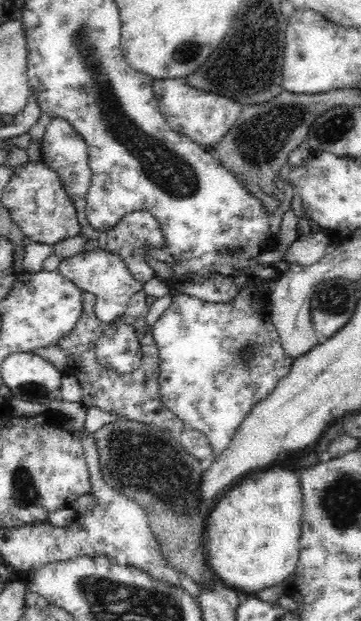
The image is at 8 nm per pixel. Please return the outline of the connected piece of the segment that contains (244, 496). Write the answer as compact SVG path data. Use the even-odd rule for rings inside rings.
M275 464L253 471L225 491L205 517L203 548L208 566L219 577L222 585L227 589L236 589L242 597L282 585L295 571L299 559L302 513L302 483L299 473Z

